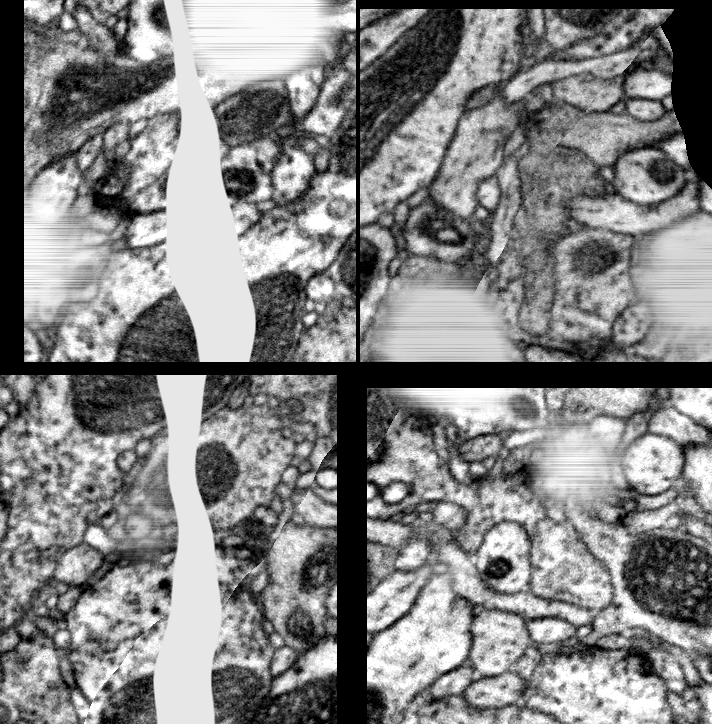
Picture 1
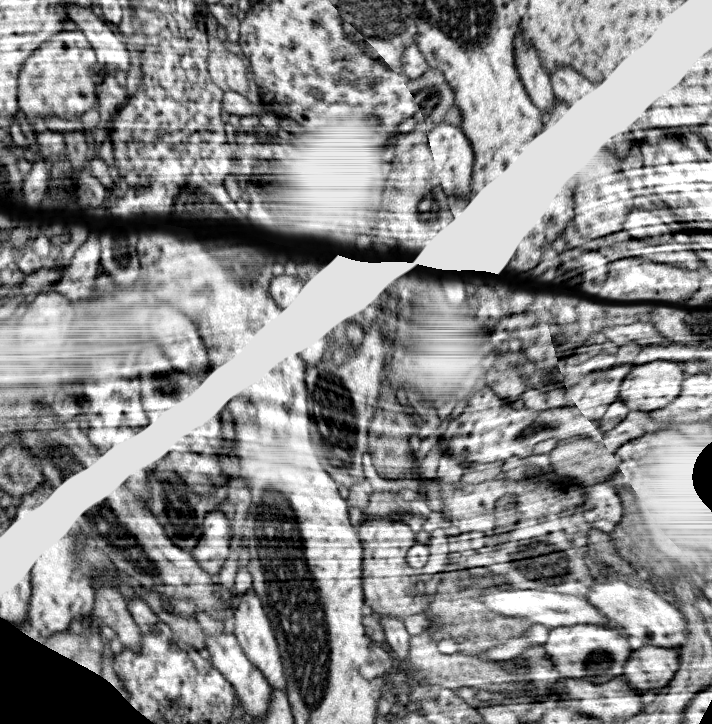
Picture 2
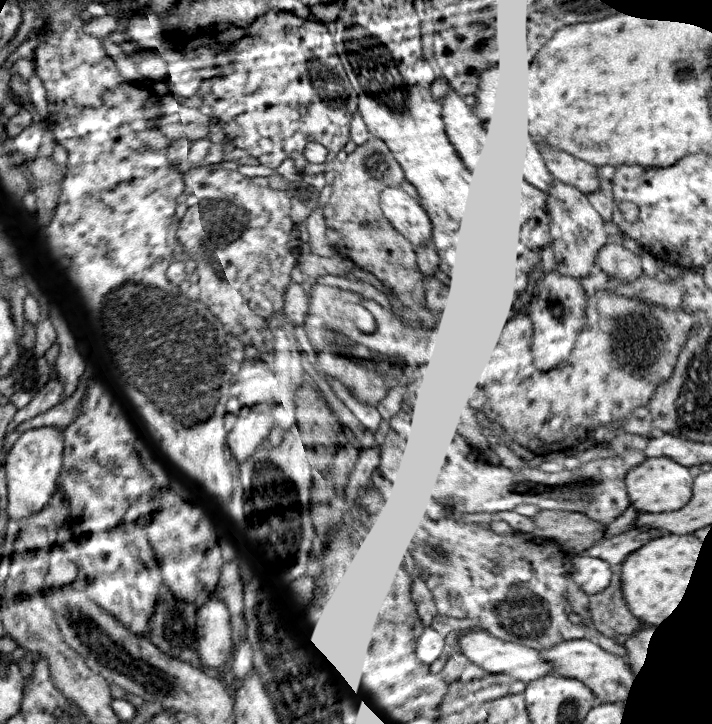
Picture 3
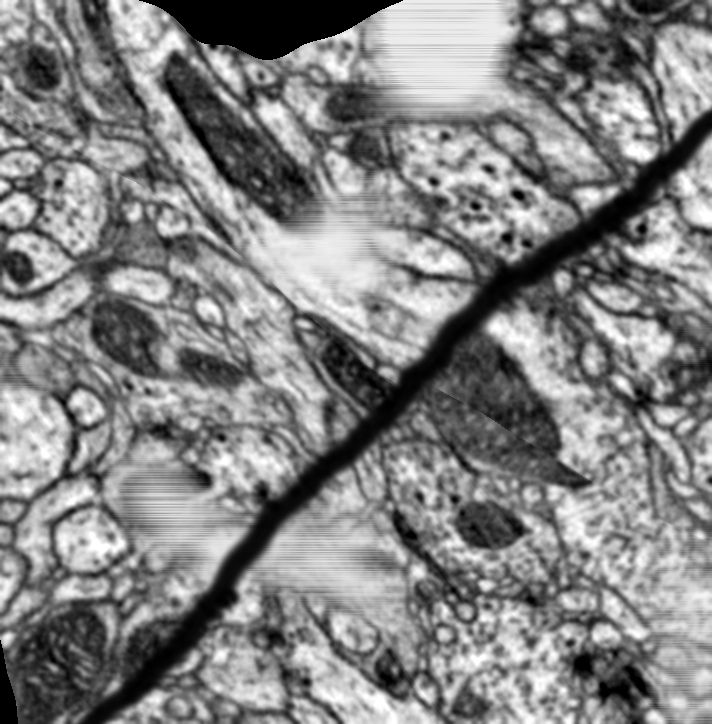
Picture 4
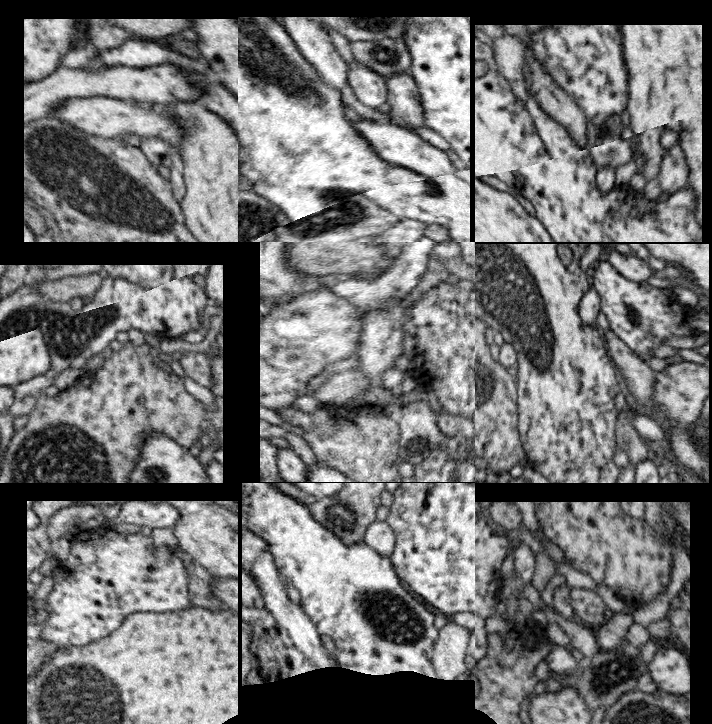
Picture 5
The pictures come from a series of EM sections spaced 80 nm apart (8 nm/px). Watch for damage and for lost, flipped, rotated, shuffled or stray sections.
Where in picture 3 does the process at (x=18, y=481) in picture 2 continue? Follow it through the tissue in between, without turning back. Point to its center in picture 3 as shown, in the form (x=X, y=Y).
(x=27, y=618)

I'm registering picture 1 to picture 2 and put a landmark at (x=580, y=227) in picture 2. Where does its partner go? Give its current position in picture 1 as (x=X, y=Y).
(x=481, y=613)

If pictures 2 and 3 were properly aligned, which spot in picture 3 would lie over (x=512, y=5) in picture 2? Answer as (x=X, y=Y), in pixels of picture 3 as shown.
(x=446, y=98)

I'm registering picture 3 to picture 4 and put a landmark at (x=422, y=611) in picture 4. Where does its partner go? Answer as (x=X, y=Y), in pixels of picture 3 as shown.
(x=323, y=182)

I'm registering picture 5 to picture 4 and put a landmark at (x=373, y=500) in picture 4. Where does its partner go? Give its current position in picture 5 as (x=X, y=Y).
(x=382, y=343)

